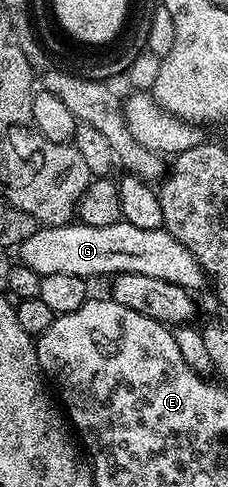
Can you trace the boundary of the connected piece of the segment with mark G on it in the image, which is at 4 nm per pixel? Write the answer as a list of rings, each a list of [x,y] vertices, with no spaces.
[[[124,219],[117,220],[112,226],[88,226],[81,222],[40,226],[34,231],[32,238],[24,238],[24,242],[17,245],[16,256],[21,263],[36,270],[40,277],[48,274],[76,274],[83,278],[113,278],[120,274],[148,274],[148,278],[164,278],[164,282],[172,282],[187,290],[195,290],[194,288],[202,288],[208,284],[207,274],[196,262],[194,255],[180,241],[172,238],[172,234],[165,228],[140,230],[140,226],[132,226]]]

